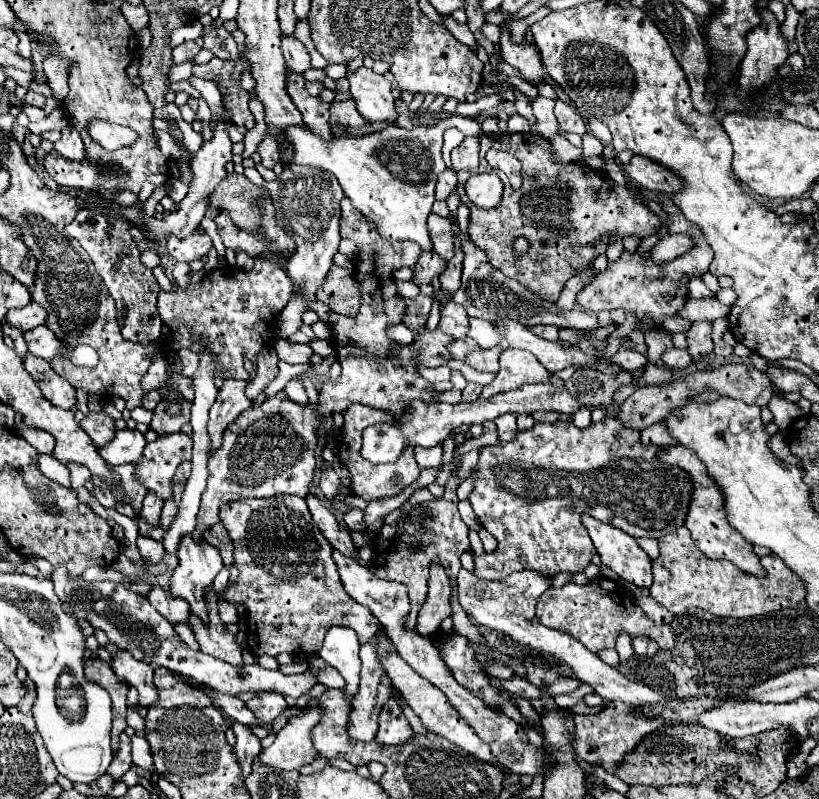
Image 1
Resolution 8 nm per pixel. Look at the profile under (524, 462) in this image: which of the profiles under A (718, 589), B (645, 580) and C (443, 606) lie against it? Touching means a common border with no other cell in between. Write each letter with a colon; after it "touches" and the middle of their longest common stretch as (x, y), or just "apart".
A: touches (671, 532)
B: touches (611, 525)
C: apart

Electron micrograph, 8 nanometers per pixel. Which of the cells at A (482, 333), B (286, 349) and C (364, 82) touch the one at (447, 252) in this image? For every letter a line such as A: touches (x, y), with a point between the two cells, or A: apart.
A: apart
B: apart
C: apart

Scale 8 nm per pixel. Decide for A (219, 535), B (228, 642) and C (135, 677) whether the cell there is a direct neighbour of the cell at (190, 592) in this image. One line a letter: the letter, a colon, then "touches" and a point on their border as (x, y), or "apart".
A: touches (218, 551)
B: touches (208, 610)
C: apart

